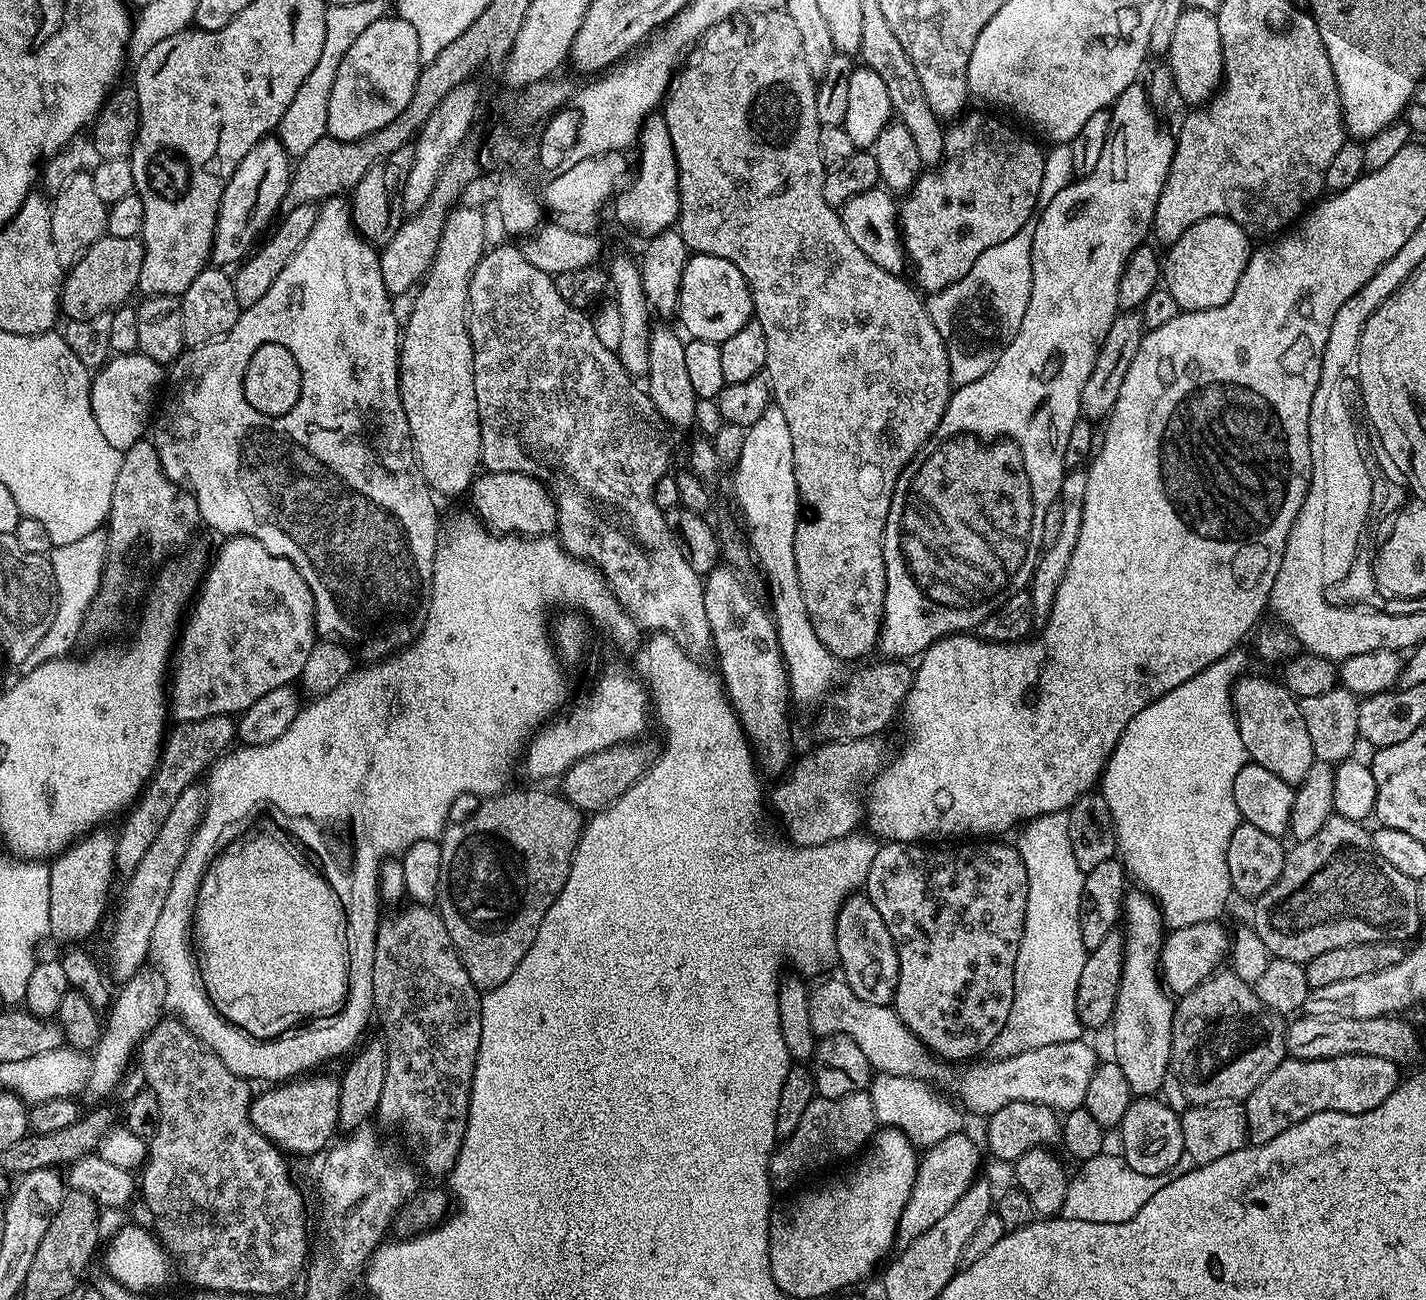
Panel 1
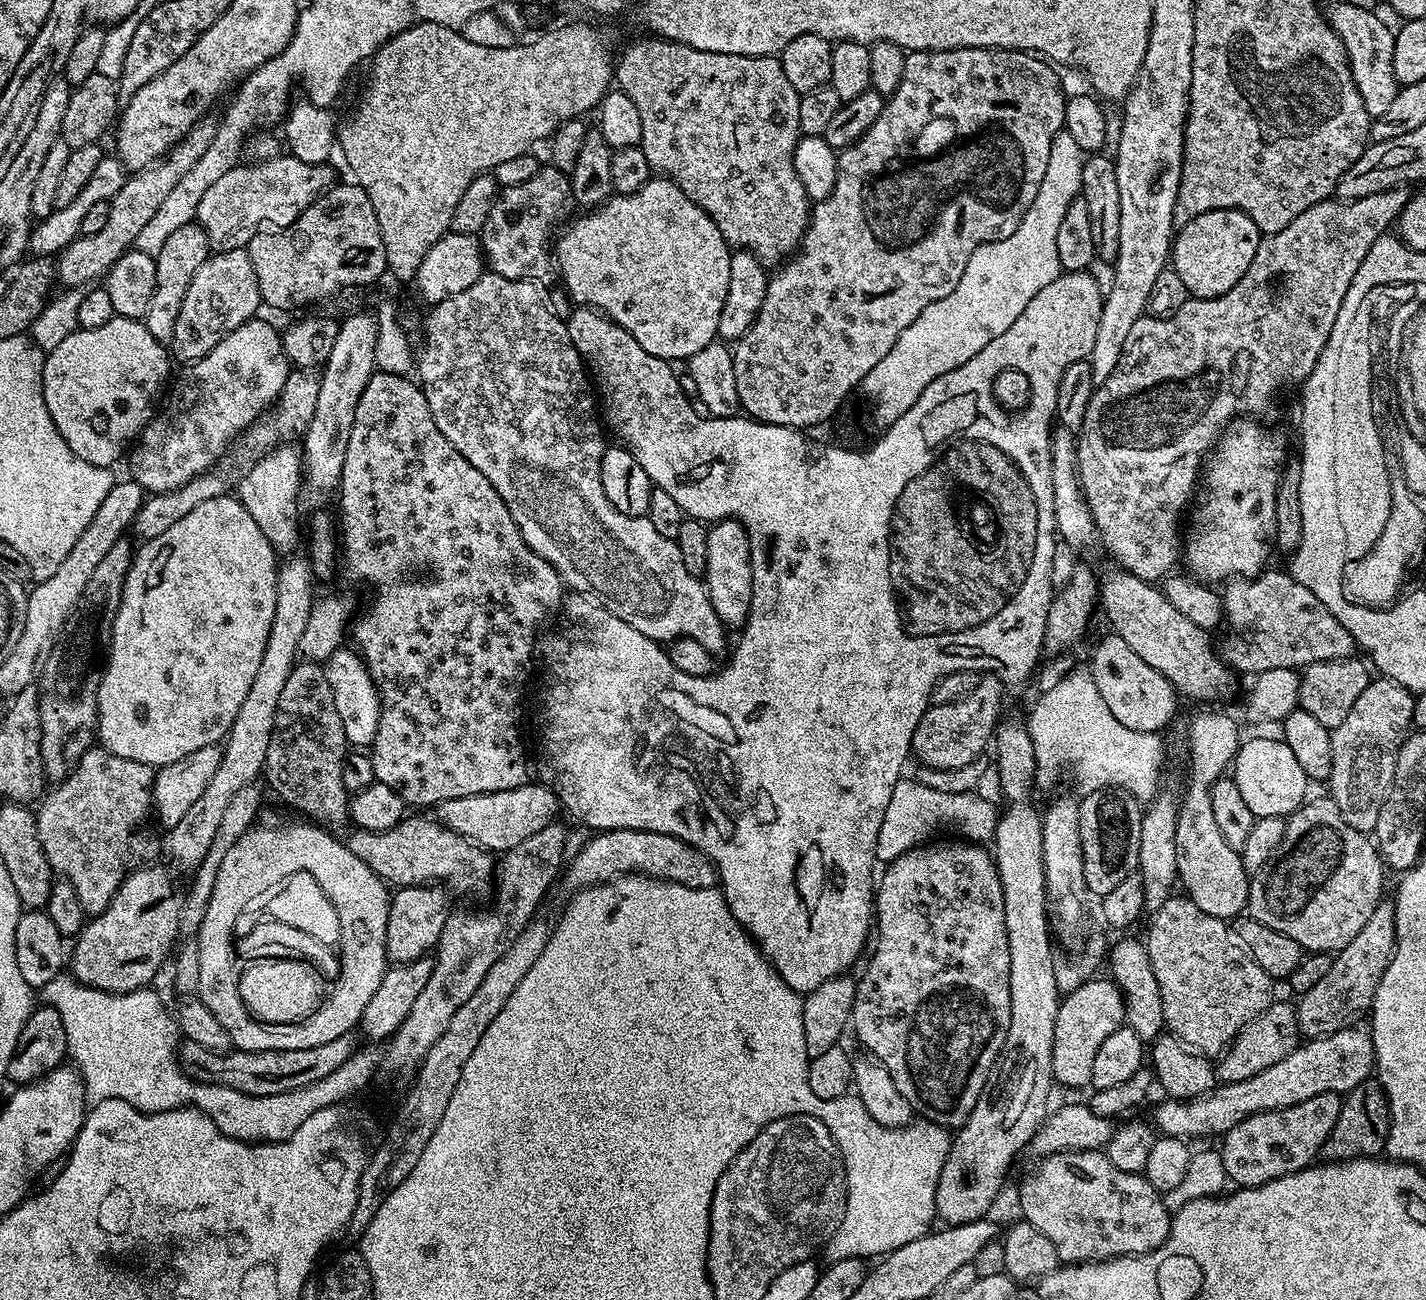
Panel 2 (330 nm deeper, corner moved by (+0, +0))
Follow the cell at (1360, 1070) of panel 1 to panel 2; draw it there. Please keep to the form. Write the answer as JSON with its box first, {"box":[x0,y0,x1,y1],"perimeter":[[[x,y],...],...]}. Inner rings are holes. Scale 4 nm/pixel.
{"box":[1218,1092,1341,1188],"perimeter":[[[1338,1092],[1318,1094],[1315,1098],[1306,1098],[1306,1102],[1259,1112],[1238,1122],[1224,1133],[1224,1145],[1218,1148],[1227,1179],[1236,1188],[1253,1188],[1309,1167],[1315,1161],[1312,1159],[1321,1155],[1326,1138],[1334,1130],[1334,1122],[1338,1122],[1341,1099]]]}

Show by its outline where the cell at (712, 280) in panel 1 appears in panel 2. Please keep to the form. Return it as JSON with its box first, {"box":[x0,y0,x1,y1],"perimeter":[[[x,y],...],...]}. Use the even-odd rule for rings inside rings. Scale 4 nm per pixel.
{"box":[554,178,732,361],"perimeter":[[[667,178],[647,180],[641,188],[634,190],[634,194],[626,194],[625,196],[613,194],[599,208],[585,211],[580,215],[584,216],[578,217],[572,225],[569,223],[554,240],[554,268],[555,271],[556,268],[560,271],[560,280],[564,283],[565,288],[563,291],[573,305],[595,308],[597,312],[604,313],[615,324],[622,326],[622,330],[626,330],[634,338],[634,342],[638,346],[642,346],[642,350],[646,350],[646,354],[654,354],[660,360],[687,361],[689,356],[698,354],[698,350],[702,350],[702,346],[711,344],[717,339],[718,314],[722,314],[722,302],[726,302],[726,286],[730,286],[732,252],[730,245],[722,238],[718,226],[714,226],[712,219],[698,205],[690,202],[690,198],[686,198],[686,194],[682,194],[682,190],[675,182]]]}

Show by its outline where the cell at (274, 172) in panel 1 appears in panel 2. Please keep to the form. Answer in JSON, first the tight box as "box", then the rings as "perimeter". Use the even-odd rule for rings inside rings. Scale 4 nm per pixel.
{"box":[144,222,210,342],"perimeter":[[[193,222],[186,226],[178,226],[170,238],[166,238],[162,250],[156,258],[156,285],[154,298],[150,300],[150,310],[144,315],[144,325],[161,342],[171,341],[174,334],[174,322],[178,322],[178,310],[182,310],[182,298],[186,298],[186,286],[190,286],[190,278],[194,278],[194,270],[206,262],[210,254],[210,245],[200,225]]]}

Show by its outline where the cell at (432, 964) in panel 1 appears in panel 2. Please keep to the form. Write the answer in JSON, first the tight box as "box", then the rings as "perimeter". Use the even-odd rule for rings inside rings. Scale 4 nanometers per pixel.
{"box":[263,660,350,826],"perimeter":[[[314,660],[296,663],[290,670],[290,678],[286,678],[286,686],[282,686],[282,694],[278,694],[274,730],[264,759],[263,779],[268,779],[269,786],[290,807],[297,808],[304,815],[301,817],[322,826],[340,824],[349,819],[350,793],[343,784],[344,759],[349,752],[348,735],[342,726],[342,718],[338,718],[338,706],[334,706],[327,667]]]}

